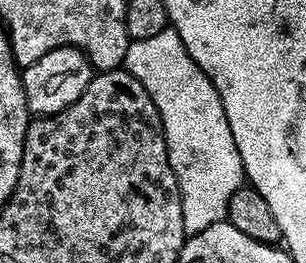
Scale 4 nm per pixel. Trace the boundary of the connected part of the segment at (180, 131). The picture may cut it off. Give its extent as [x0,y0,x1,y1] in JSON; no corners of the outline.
[123,28,246,235]

